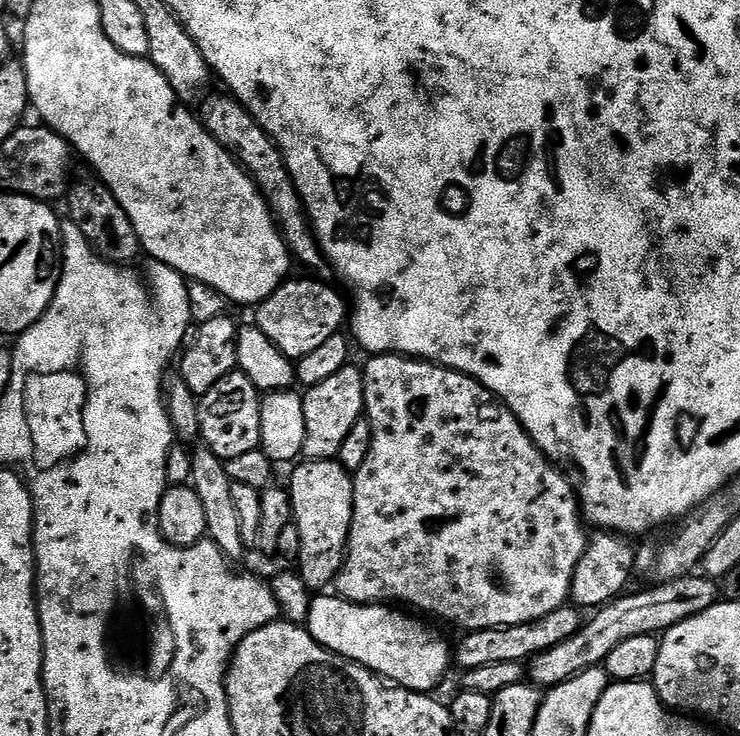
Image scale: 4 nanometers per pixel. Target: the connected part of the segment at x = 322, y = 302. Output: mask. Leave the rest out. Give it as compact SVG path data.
M289 278L281 284L278 290L274 290L274 294L270 294L255 309L256 320L255 327L262 330L262 334L266 334L266 338L270 338L270 342L274 342L274 346L278 346L278 350L282 350L282 354L286 354L289 360L295 362L301 360L306 354L310 354L317 348L322 346L322 342L326 342L326 338L337 335L341 331L340 328L346 324L346 300L339 296L334 289L328 284L323 284L323 279L312 278L316 280L295 280Z

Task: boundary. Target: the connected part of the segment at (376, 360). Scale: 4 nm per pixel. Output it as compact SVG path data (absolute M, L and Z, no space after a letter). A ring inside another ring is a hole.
M376 354L368 365L363 365L364 373L364 411L372 427L370 454L366 462L354 474L354 518L348 535L348 551L344 553L344 564L334 581L335 591L340 599L351 604L379 604L401 600L409 609L417 613L429 612L441 616L448 624L457 624L460 630L477 632L487 628L509 628L526 622L534 622L554 610L565 607L572 594L574 570L587 548L589 537L584 536L585 521L582 509L572 490L572 483L565 473L546 459L530 434L518 422L518 418L503 402L491 402L479 412L476 407L486 397L486 389L464 372L444 368L411 356L399 354Z

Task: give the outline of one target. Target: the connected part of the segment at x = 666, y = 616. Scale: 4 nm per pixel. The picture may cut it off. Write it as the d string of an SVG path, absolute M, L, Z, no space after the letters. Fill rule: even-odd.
M703 574L683 576L677 580L665 580L648 588L645 592L621 594L615 600L603 605L595 613L592 621L581 623L577 632L566 642L558 642L545 652L538 652L526 664L526 676L533 685L547 690L574 678L588 668L603 665L604 660L618 646L618 642L626 642L626 638L638 638L649 634L663 634L669 628L690 618L694 614L702 614L710 606L718 603L718 584Z

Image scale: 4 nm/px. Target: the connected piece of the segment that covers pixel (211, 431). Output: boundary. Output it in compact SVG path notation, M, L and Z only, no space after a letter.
M239 370L226 374L204 396L199 397L198 422L199 439L203 447L208 448L219 460L225 462L238 458L241 454L250 454L250 450L260 447L262 438L262 414L260 402L262 393Z

